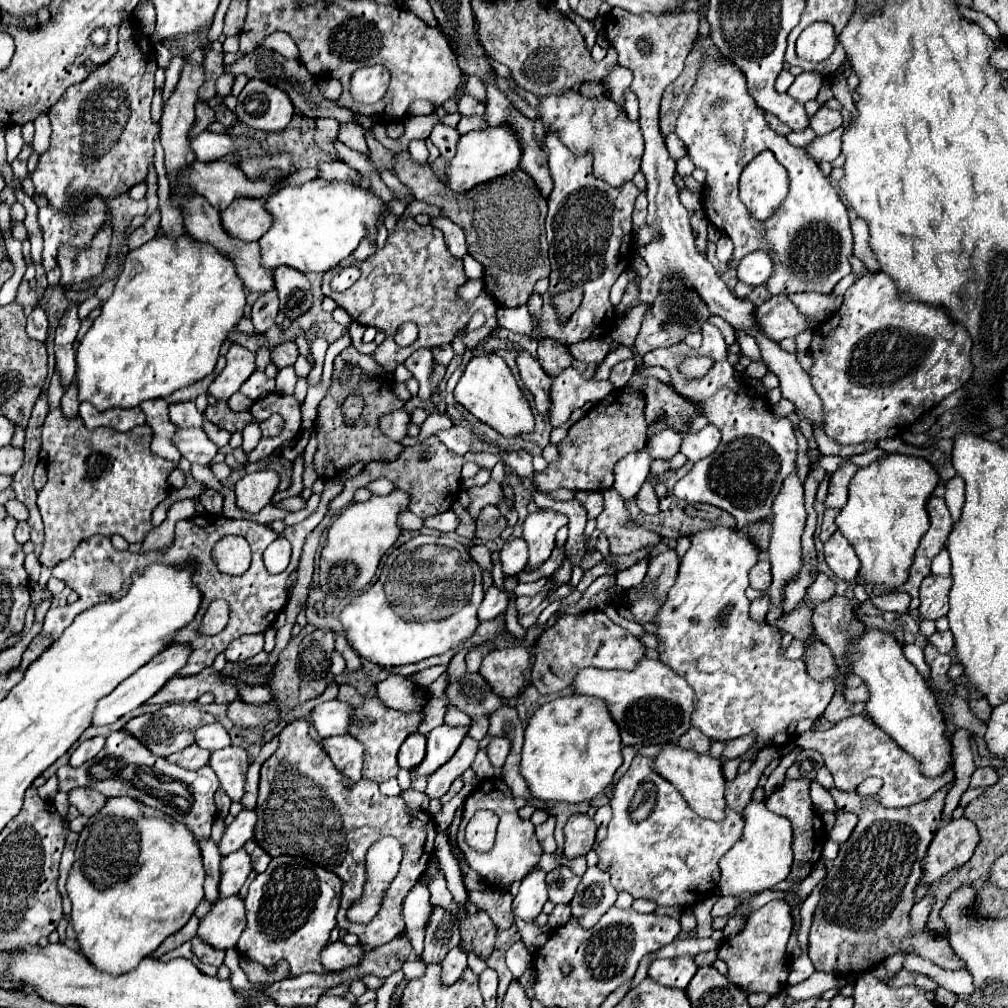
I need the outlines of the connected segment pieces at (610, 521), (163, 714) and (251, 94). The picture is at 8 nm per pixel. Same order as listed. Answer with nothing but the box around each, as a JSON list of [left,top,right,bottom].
[[599,488,659,554],[123,704,213,758],[237,80,293,132]]

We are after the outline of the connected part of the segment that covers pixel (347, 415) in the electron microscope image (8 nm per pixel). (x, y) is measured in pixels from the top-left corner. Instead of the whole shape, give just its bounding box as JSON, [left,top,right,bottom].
[341,394,363,424]

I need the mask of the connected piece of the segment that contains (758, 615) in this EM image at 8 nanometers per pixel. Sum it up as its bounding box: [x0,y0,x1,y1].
[751,596,769,624]

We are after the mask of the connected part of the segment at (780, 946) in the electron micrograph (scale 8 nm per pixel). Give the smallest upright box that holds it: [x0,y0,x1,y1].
[717,900,793,996]

